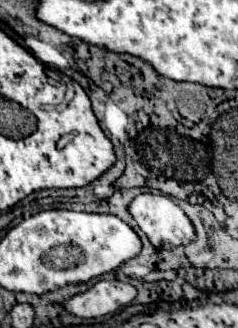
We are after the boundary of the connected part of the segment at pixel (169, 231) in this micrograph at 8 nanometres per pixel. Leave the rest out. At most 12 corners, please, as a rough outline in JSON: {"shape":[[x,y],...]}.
{"shape":[[142,193],[131,217],[155,247],[187,245],[189,217],[167,195]]}

